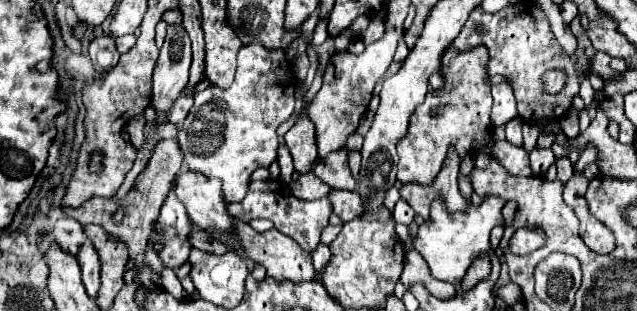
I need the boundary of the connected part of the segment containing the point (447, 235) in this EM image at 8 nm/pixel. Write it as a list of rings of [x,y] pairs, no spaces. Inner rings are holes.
[[[489,197],[483,201],[481,207],[471,207],[469,213],[457,213],[451,215],[445,209],[443,199],[433,201],[431,205],[431,221],[423,223],[419,227],[417,233],[417,241],[415,241],[415,249],[425,257],[431,275],[439,281],[449,281],[453,283],[457,289],[461,287],[461,281],[465,277],[465,273],[469,271],[469,267],[473,265],[473,261],[481,255],[481,253],[491,253],[489,247],[489,231],[495,225],[503,225],[503,215],[501,215],[501,207],[503,207],[503,199],[499,197]]]

